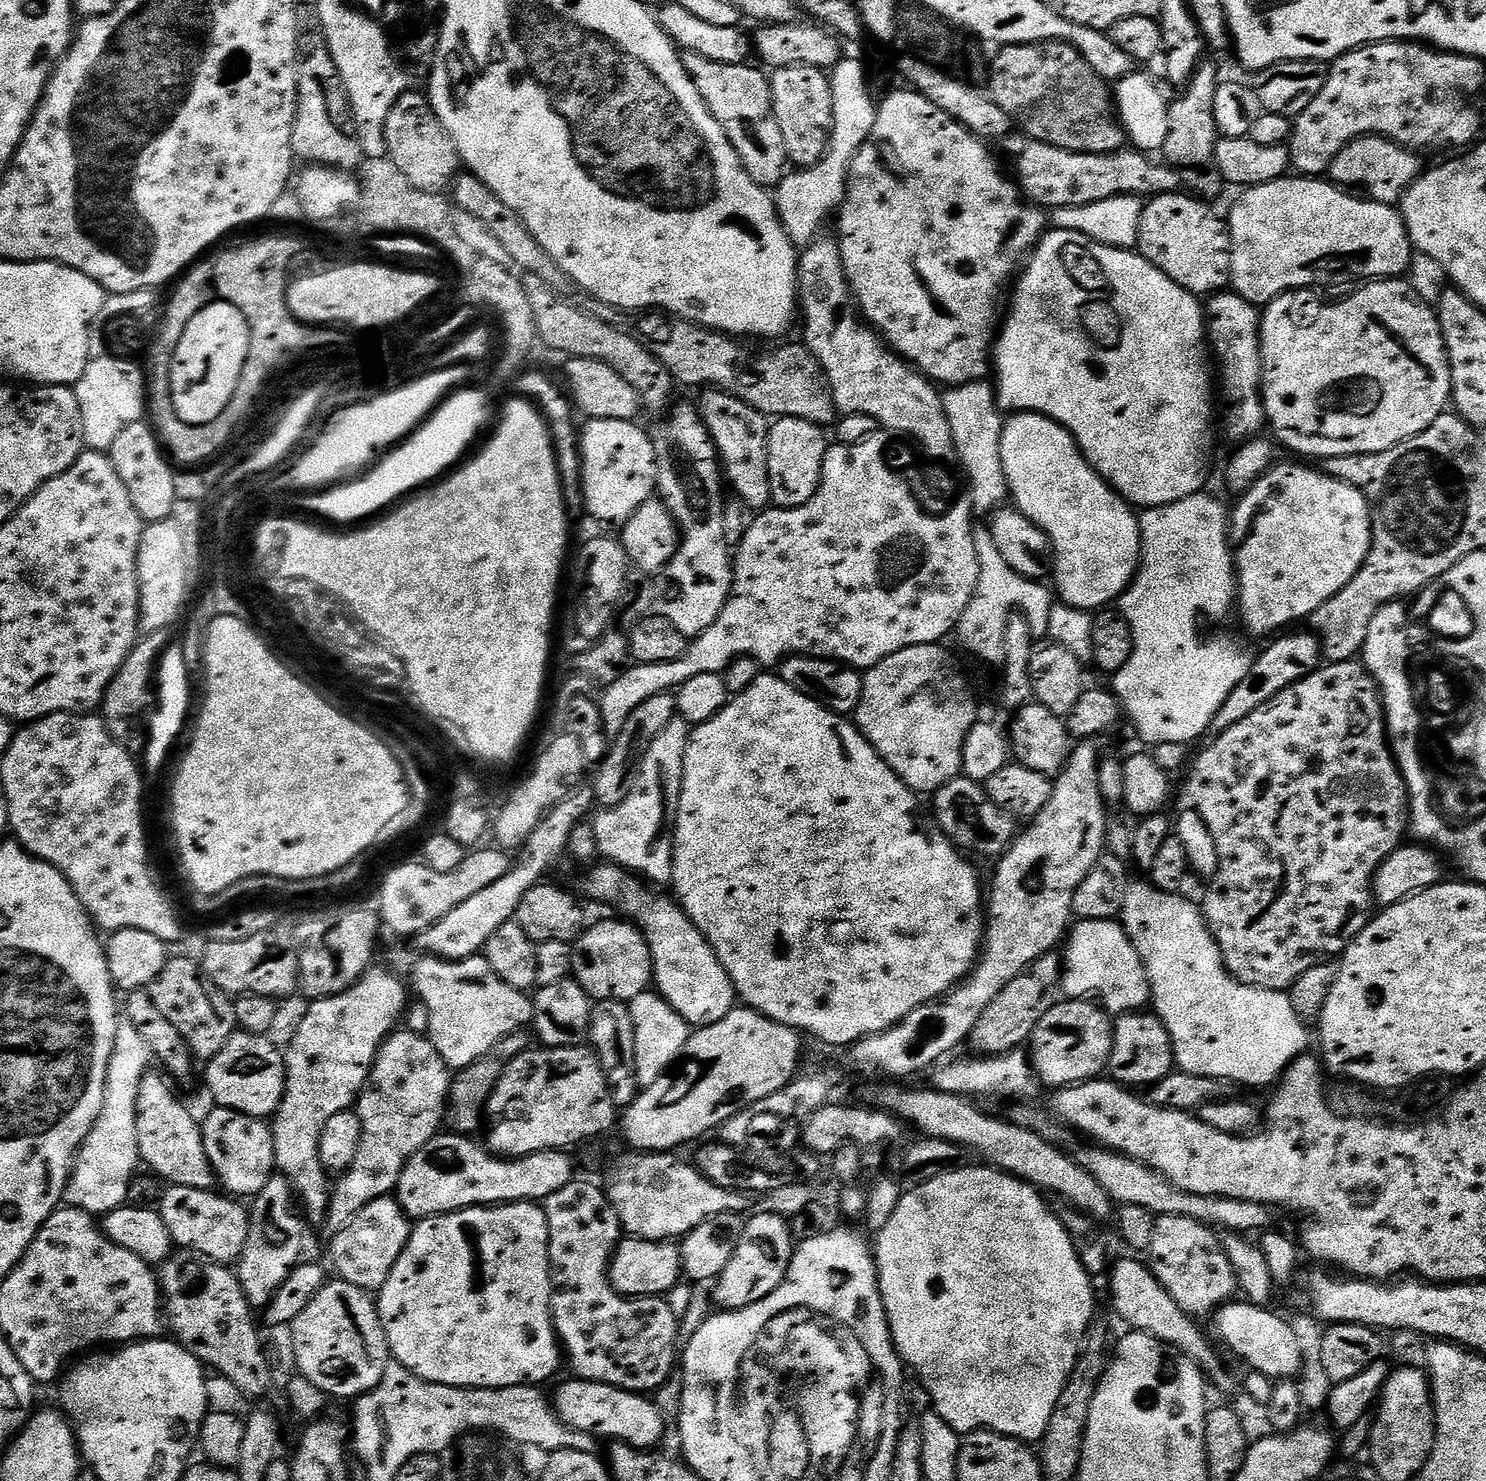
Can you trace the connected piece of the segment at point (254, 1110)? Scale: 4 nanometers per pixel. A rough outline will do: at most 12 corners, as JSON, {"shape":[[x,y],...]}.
{"shape":[[240,1030],[207,1061],[215,1103],[272,1118],[285,1053]]}

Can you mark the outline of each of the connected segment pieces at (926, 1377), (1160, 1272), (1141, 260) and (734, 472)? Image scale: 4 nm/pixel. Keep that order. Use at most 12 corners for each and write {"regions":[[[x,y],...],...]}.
{"regions":[[[953,1168],[874,1240],[955,1432],[1043,1441],[1093,1277],[1027,1180]],[[1189,1216],[1154,1226],[1150,1267],[1188,1316],[1237,1295],[1221,1237]],[[1045,231],[996,403],[1066,428],[1133,506],[1205,491],[1206,308]],[[708,390],[698,411],[729,485],[771,503],[769,417]]]}

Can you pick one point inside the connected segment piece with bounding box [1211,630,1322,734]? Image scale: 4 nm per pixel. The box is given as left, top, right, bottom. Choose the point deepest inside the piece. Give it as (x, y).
(1288, 660)

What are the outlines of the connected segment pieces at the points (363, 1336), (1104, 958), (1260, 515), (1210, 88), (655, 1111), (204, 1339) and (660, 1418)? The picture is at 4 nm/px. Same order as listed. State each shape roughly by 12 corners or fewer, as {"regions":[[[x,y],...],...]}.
{"regions":[[[329,1279],[290,1325],[295,1371],[329,1398],[378,1387],[376,1300]],[[1081,920],[1062,952],[1063,995],[1116,1018],[1152,987],[1123,923]],[[1277,463],[1239,497],[1238,609],[1307,621],[1372,545],[1360,489]],[[1201,63],[1168,105],[1162,156],[1205,202],[1226,185],[1216,161],[1218,77]],[[747,1006],[623,1109],[672,1152],[797,1079],[801,1033]],[[176,1250],[159,1265],[176,1343],[249,1401],[272,1368],[235,1271]],[[568,1378],[550,1396],[572,1432],[655,1449],[647,1395]]]}

